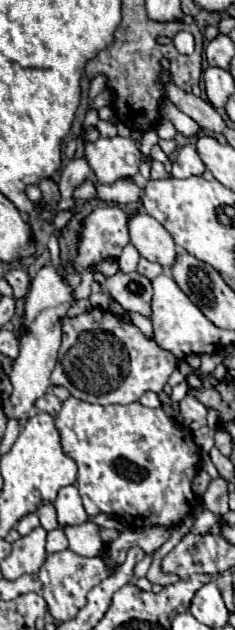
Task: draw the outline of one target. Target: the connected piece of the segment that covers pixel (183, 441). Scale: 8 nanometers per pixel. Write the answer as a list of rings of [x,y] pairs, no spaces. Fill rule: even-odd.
[[[69,397],[55,415],[55,425],[65,453],[71,455],[79,467],[77,487],[89,517],[107,513],[127,529],[143,529],[153,525],[177,527],[193,511],[197,499],[191,491],[191,481],[197,475],[201,449],[193,441],[193,433],[169,419],[161,407],[149,409],[141,403],[103,407]]]

